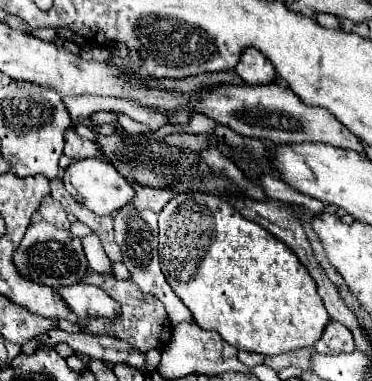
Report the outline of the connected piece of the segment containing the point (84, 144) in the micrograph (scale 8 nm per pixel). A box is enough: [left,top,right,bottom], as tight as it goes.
[65,128,103,162]

